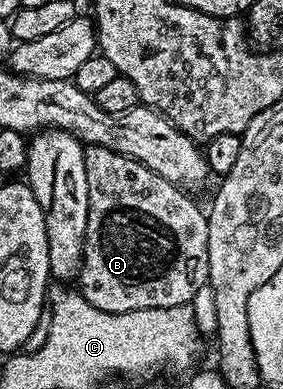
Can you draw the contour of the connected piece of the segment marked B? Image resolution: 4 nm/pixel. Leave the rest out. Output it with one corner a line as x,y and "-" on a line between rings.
88,145
83,150
85,155
85,179
89,179
89,223
85,227
85,247
83,248
83,265
79,269
77,288
83,298
97,311
110,313
128,313
129,311
145,311
153,307
177,307
178,305
191,305
199,292
204,292
209,275
209,227
207,226
207,213
194,201
190,192
179,186
169,183
169,179
161,179
157,171
149,171
139,161
132,157
111,151
109,147

